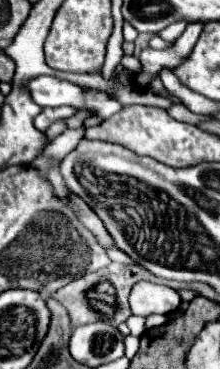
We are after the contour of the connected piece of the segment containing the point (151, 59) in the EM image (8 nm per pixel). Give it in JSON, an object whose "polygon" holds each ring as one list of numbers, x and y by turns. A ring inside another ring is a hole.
{"polygon":[[191,23,169,49,151,49,151,47,143,49,139,55,141,71,133,75,133,83,141,89,147,89,149,83,155,77,159,77,161,69,173,71,175,67,179,67,187,59,187,55,193,51,201,29,203,29,201,23]]}

